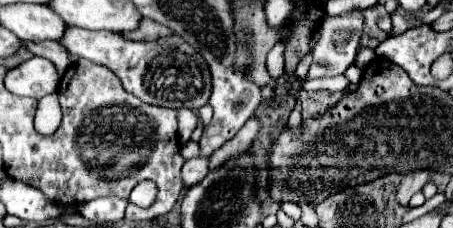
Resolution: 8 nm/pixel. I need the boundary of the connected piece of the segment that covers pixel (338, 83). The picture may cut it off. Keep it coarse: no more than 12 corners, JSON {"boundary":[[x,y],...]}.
{"boundary":[[344,76],[304,82],[304,90],[342,92],[348,88]]}

